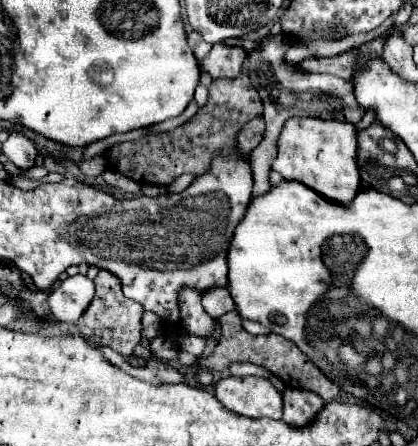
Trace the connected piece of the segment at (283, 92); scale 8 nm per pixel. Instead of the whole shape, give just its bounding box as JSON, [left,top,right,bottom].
[247,36,365,196]

